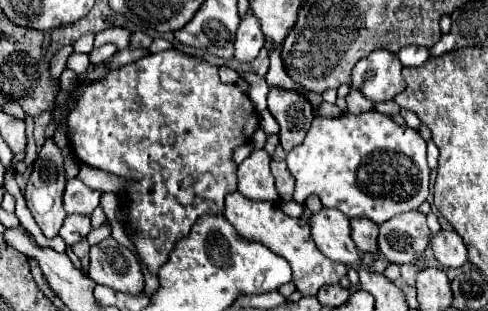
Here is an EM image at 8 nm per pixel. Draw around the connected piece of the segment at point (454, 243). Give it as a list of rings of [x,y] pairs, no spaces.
[[[442,229],[434,233],[430,237],[430,245],[432,245],[436,261],[444,267],[462,267],[468,261],[466,247],[454,229],[452,231]]]

